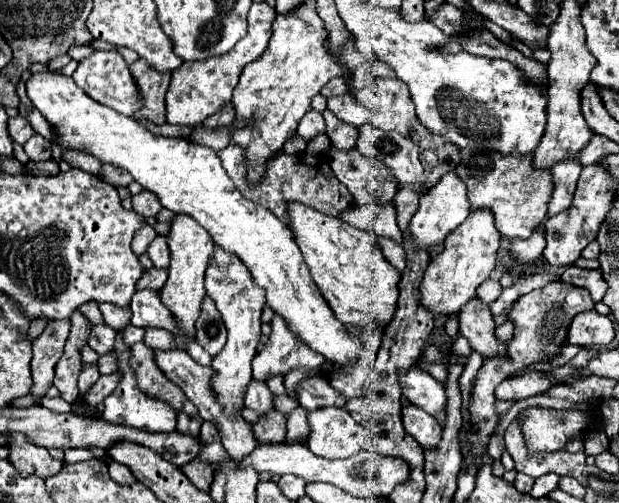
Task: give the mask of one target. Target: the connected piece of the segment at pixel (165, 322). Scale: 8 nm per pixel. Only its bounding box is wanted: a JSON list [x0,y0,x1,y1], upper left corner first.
[132,291,176,333]

